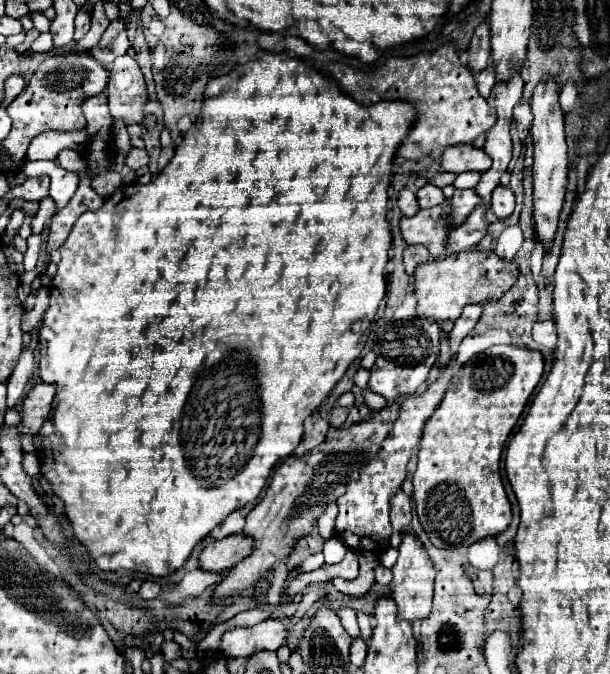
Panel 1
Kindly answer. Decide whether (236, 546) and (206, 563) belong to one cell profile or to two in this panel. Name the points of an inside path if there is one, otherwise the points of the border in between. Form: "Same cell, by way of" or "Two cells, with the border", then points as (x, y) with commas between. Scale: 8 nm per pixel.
Same cell, by way of (221, 547)

